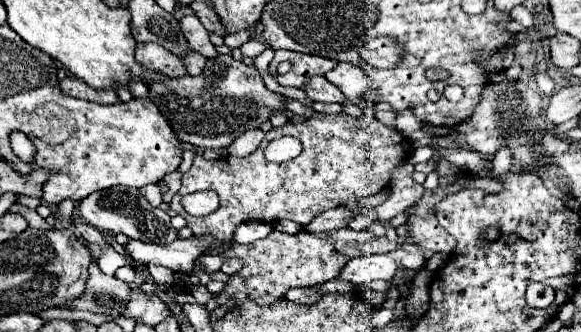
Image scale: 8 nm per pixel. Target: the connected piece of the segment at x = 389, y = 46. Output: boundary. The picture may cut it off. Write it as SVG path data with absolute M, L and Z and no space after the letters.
M378 37L367 42L359 49L359 54L364 61L373 67L395 67L401 57L401 49L395 45L393 39Z

